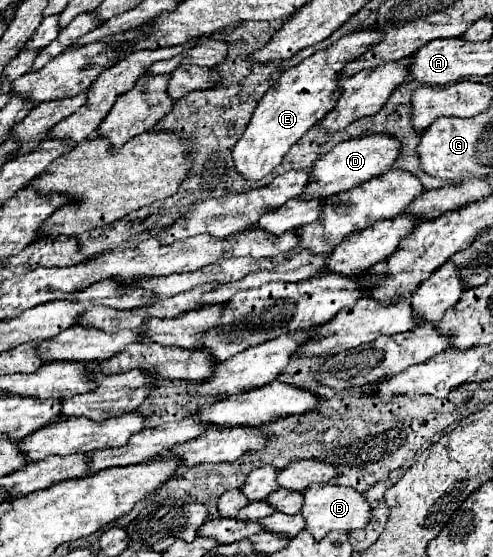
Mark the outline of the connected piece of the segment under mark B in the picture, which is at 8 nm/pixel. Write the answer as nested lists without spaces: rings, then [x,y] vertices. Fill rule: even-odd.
[[[316,483],[302,491],[304,505],[302,505],[302,517],[306,519],[306,531],[312,533],[316,541],[320,541],[330,531],[354,531],[364,529],[370,519],[370,505],[368,501],[354,491],[352,487],[338,487],[332,483]]]

